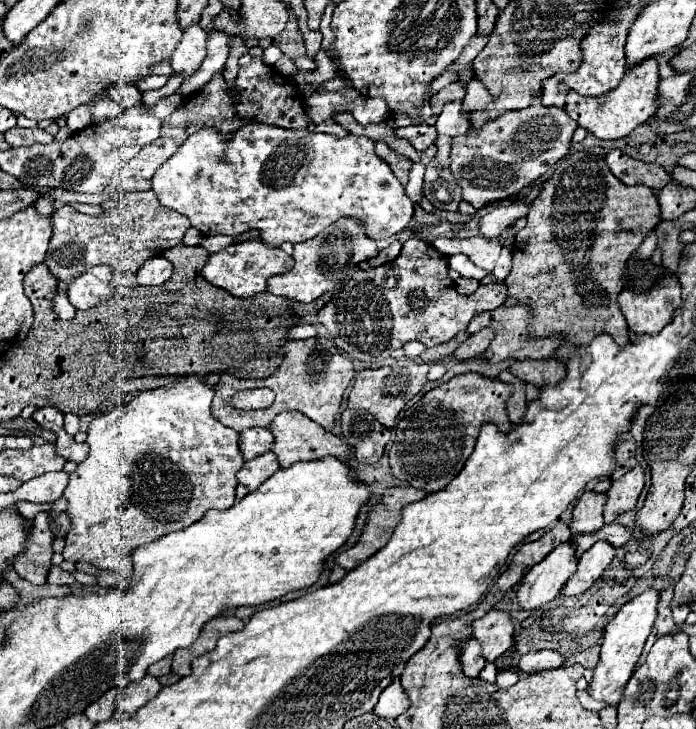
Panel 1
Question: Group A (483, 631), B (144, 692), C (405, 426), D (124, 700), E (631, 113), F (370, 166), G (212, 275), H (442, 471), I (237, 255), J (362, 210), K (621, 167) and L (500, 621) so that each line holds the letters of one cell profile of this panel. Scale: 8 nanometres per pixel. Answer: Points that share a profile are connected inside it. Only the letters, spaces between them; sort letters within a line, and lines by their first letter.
A L
B D
C H
E
F J
G I
K

